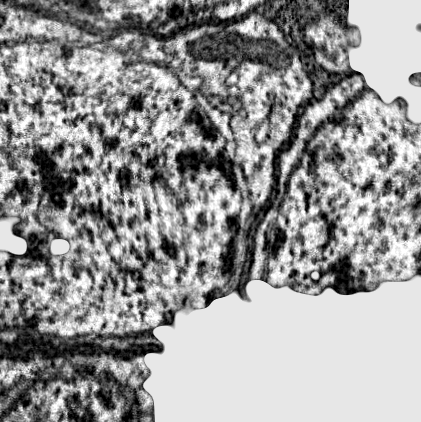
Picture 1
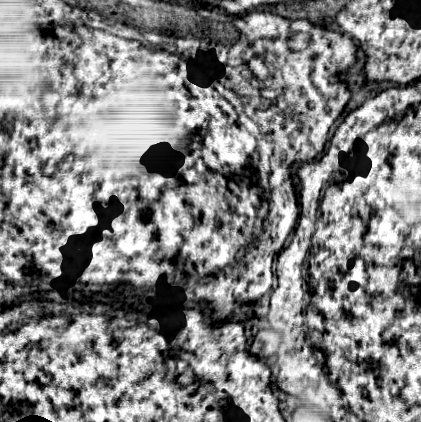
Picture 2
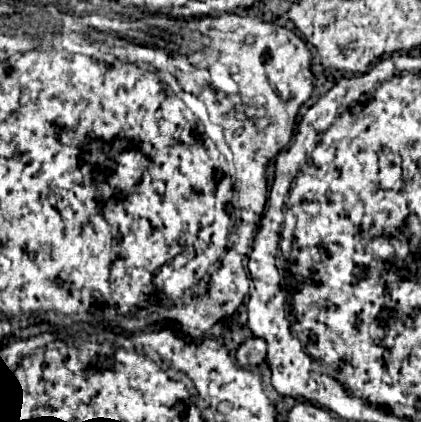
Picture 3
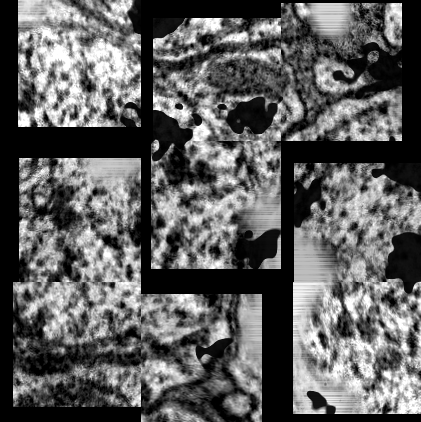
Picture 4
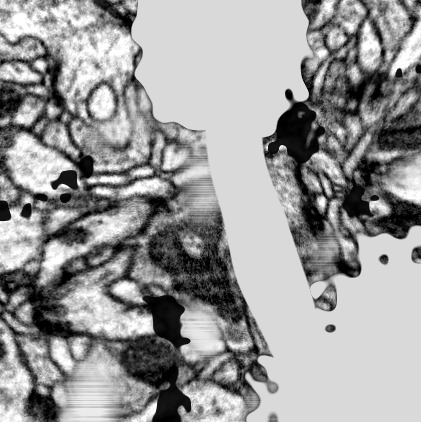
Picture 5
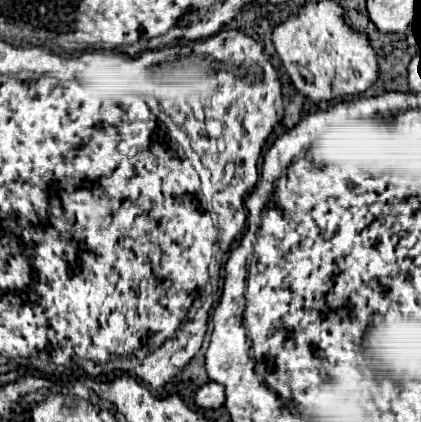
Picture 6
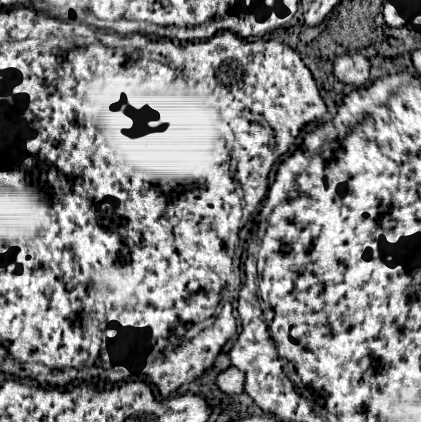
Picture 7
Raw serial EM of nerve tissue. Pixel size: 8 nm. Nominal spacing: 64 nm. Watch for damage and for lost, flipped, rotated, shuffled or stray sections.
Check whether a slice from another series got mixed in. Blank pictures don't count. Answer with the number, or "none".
5

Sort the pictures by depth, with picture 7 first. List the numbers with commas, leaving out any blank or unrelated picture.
7, 4, 1, 6, 3, 2

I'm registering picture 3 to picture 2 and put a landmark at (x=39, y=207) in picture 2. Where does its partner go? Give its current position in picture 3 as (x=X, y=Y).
(x=28, y=227)

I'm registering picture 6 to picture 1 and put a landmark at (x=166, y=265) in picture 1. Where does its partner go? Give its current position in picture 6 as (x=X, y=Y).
(x=144, y=280)

